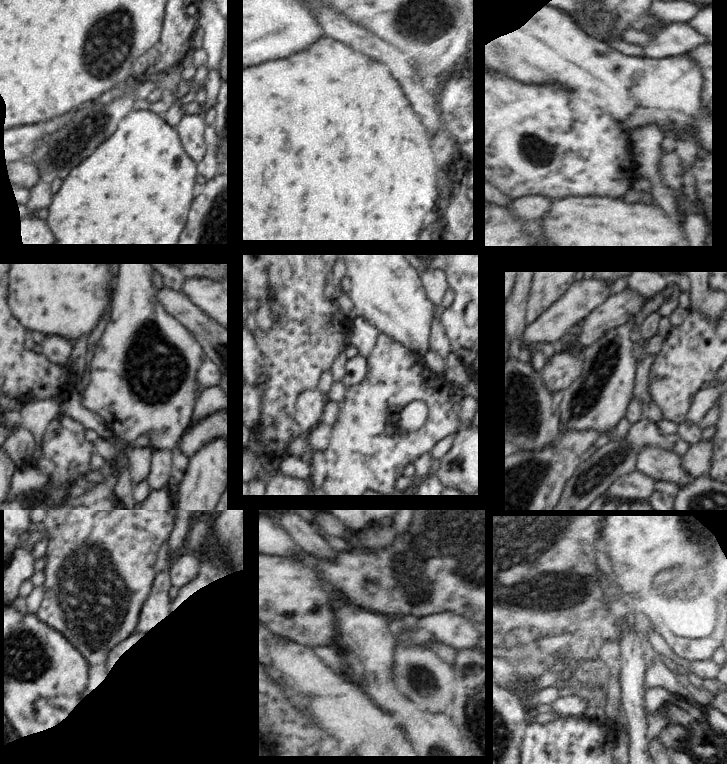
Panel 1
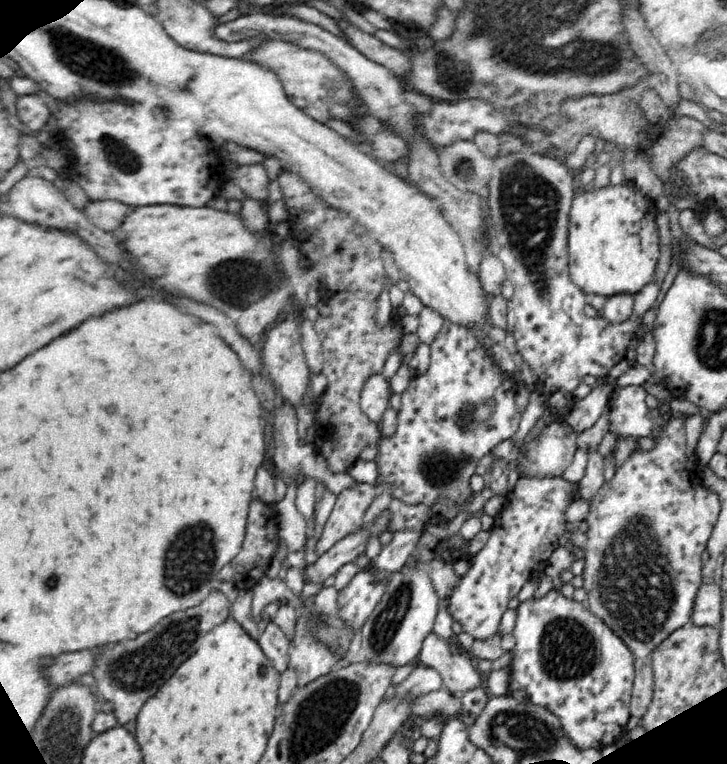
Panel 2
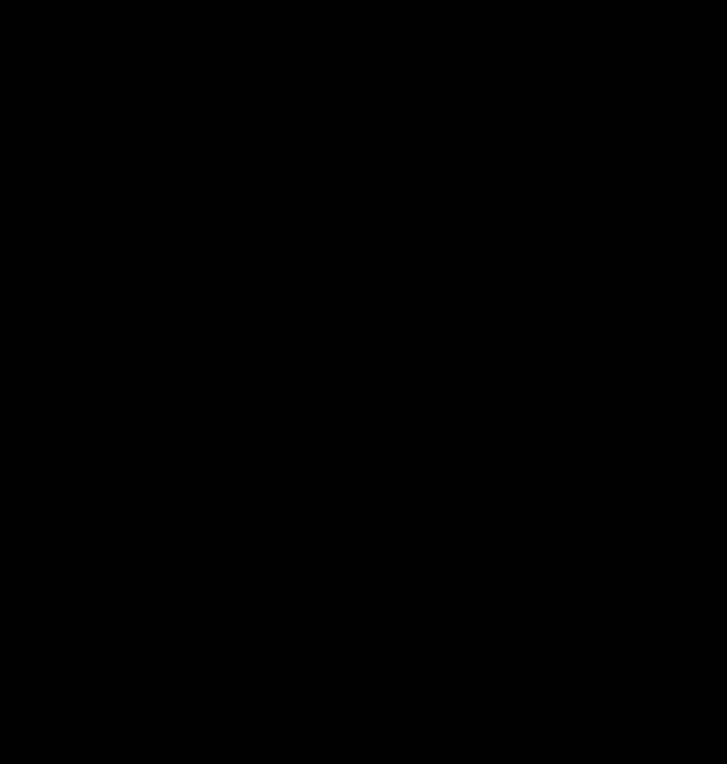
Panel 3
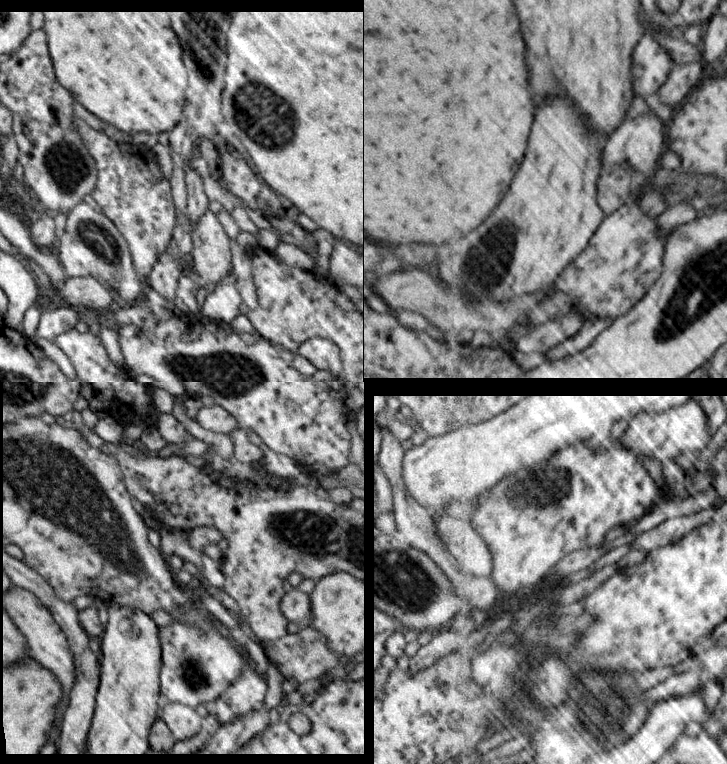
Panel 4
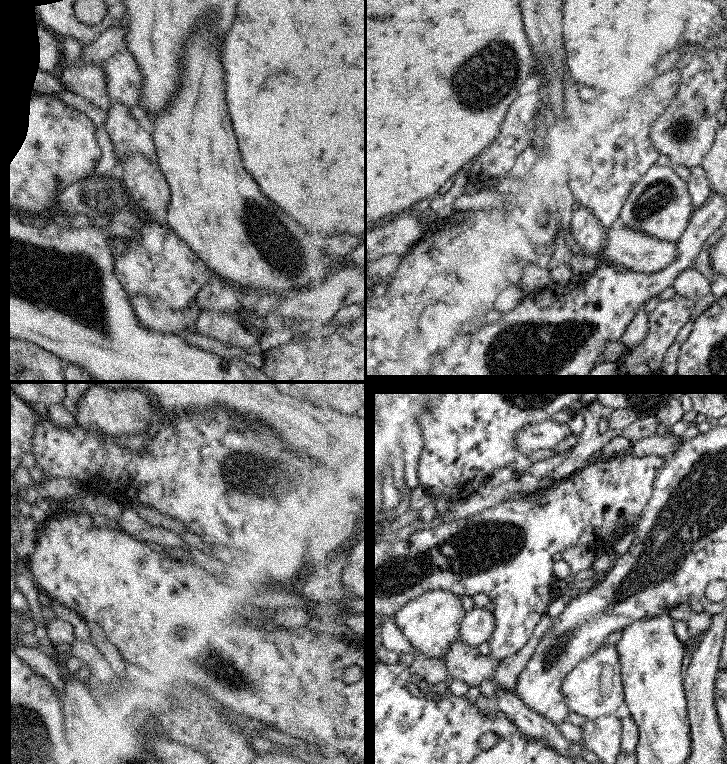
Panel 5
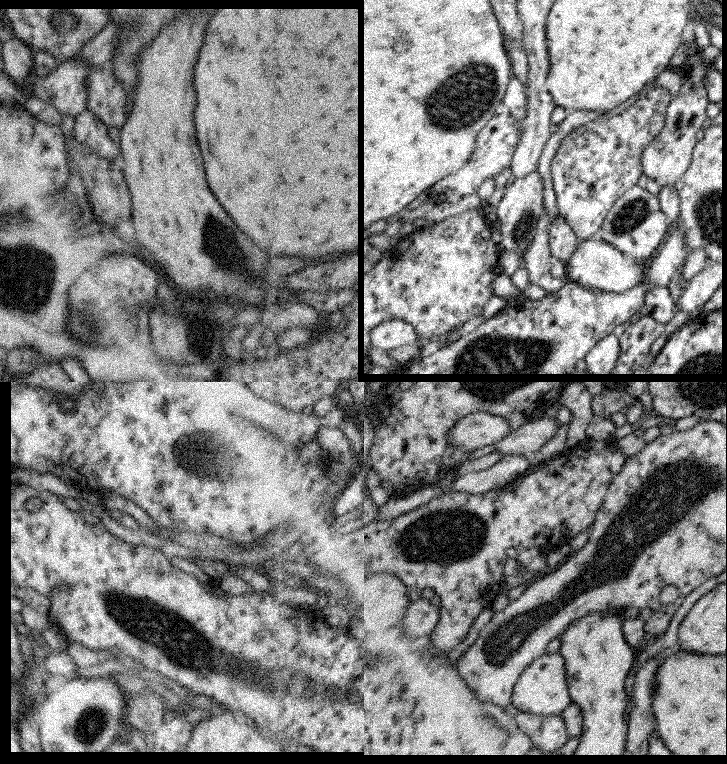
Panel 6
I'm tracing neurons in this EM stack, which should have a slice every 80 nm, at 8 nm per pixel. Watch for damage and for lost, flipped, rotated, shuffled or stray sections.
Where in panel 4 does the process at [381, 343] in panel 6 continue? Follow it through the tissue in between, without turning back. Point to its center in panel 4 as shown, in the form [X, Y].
[322, 352]

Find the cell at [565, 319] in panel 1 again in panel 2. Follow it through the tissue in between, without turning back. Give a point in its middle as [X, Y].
[346, 550]

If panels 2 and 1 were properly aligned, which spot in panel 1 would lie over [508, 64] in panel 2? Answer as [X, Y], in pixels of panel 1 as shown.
[473, 583]

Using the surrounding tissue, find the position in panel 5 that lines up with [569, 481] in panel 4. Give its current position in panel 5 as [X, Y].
[221, 468]

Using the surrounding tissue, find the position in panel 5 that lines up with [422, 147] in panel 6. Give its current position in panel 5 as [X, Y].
[451, 126]

